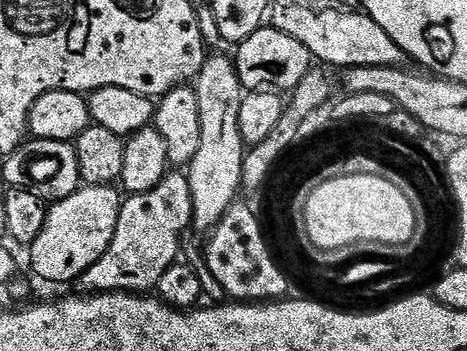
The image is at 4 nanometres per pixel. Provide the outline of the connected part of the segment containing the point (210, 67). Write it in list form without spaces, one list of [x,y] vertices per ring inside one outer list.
[[[212,52],[207,55],[202,64],[202,68],[197,72],[194,79],[194,89],[196,95],[198,96],[198,120],[202,120],[202,140],[198,144],[198,153],[195,154],[194,160],[188,163],[186,167],[186,173],[188,175],[188,183],[190,184],[190,200],[192,201],[192,226],[195,229],[205,230],[205,232],[211,232],[215,229],[217,224],[223,220],[223,217],[226,216],[226,212],[233,203],[237,201],[238,196],[236,193],[241,193],[242,182],[243,182],[243,162],[246,153],[246,147],[244,141],[242,140],[242,134],[238,132],[238,111],[242,109],[242,100],[246,93],[243,86],[240,85],[238,80],[238,72],[236,71],[236,63],[231,57],[227,58],[227,53],[224,52]]]

